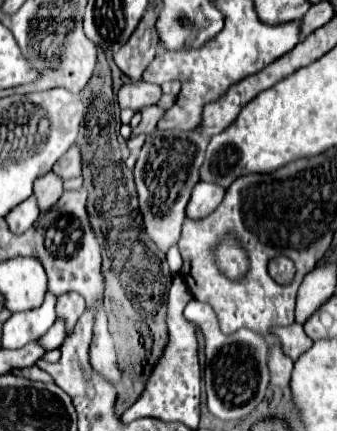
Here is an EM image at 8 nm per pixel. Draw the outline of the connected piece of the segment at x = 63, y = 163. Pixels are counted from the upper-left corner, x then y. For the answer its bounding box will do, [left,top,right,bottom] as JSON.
[53,145,81,181]

